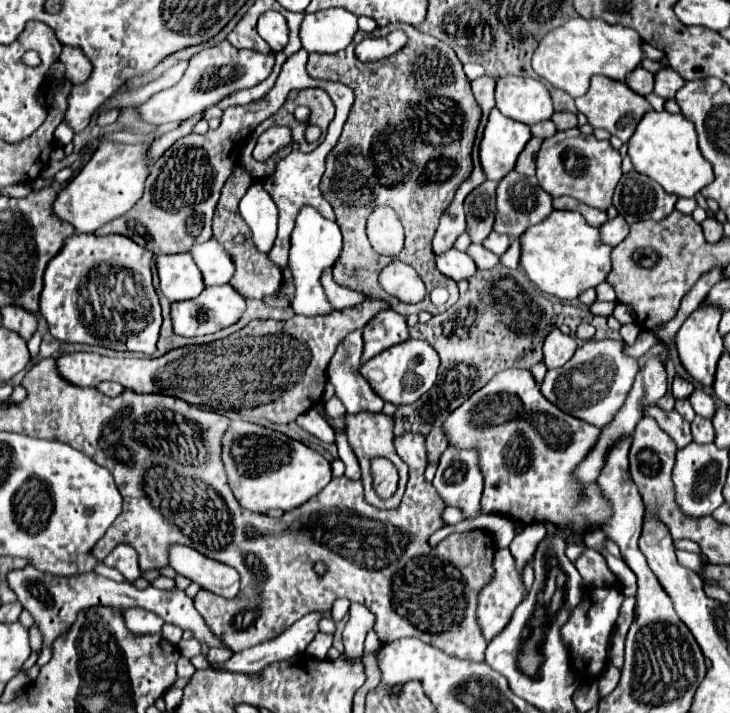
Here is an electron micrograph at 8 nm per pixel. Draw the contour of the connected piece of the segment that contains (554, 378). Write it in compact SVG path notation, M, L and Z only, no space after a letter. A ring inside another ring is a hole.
M587 340L565 366L547 370L541 384L543 396L559 410L603 428L611 414L623 406L623 398L627 398L627 390L631 390L631 382L639 372L639 362L625 356L623 346L623 340Z

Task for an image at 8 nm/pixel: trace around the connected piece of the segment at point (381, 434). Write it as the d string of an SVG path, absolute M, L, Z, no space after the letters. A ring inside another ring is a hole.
M359 412L359 414L345 414L345 434L347 434L347 440L349 440L349 446L351 450L355 452L357 456L357 462L361 466L361 482L363 482L363 488L365 488L365 500L375 506L375 508L395 508L399 506L401 498L403 498L403 492L405 492L405 484L407 484L407 464L403 464L403 460L395 454L395 448L393 448L393 418L383 414L383 412ZM373 456L385 456L389 458L397 472L399 472L399 488L395 492L395 496L391 496L389 500L381 500L373 486L371 486L371 474L369 474L369 460Z

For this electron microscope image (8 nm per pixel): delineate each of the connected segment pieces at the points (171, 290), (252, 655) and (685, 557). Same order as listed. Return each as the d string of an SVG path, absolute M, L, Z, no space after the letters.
M187 252L157 256L159 288L171 302L191 300L205 288L199 268Z
M307 614L305 618L297 620L291 628L287 628L283 634L279 634L273 640L267 640L263 644L257 644L253 648L247 648L243 652L237 652L231 656L225 664L213 664L219 670L225 672L261 672L273 662L281 662L287 658L293 658L297 654L303 654L307 644L317 634L317 622L319 614Z
M677 550L677 560L679 560L679 564L691 568L693 572L701 572L707 566L707 562L703 562L703 558L699 554L685 550Z

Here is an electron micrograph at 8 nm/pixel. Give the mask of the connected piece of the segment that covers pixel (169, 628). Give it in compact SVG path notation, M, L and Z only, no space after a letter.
M163 624L161 634L163 634L163 638L165 638L167 642L171 642L171 644L175 644L175 646L177 646L177 644L181 642L183 630L181 630L179 626L175 626L175 624Z

